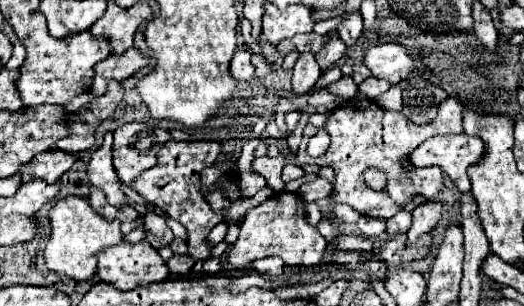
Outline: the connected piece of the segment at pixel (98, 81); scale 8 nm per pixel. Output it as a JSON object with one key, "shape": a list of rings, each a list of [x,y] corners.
{"shape":[[[128,49],[122,55],[110,55],[108,59],[100,61],[94,67],[94,81],[90,87],[92,95],[102,95],[106,93],[106,85],[116,79],[116,81],[124,81],[128,77],[132,77],[138,69],[152,65],[152,59],[144,57],[138,49]]]}

